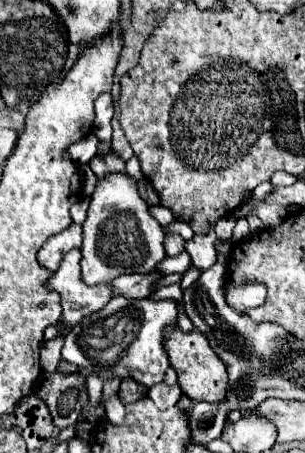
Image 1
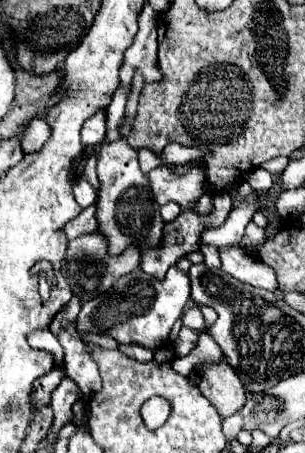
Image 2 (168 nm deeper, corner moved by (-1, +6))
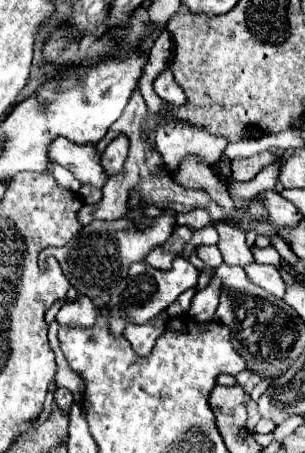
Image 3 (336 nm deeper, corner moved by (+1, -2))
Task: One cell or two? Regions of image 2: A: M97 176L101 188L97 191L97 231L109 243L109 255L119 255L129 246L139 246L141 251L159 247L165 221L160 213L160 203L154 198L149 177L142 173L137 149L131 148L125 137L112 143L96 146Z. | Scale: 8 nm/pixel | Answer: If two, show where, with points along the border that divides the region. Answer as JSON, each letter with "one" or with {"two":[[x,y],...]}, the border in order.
{"A":"one"}

